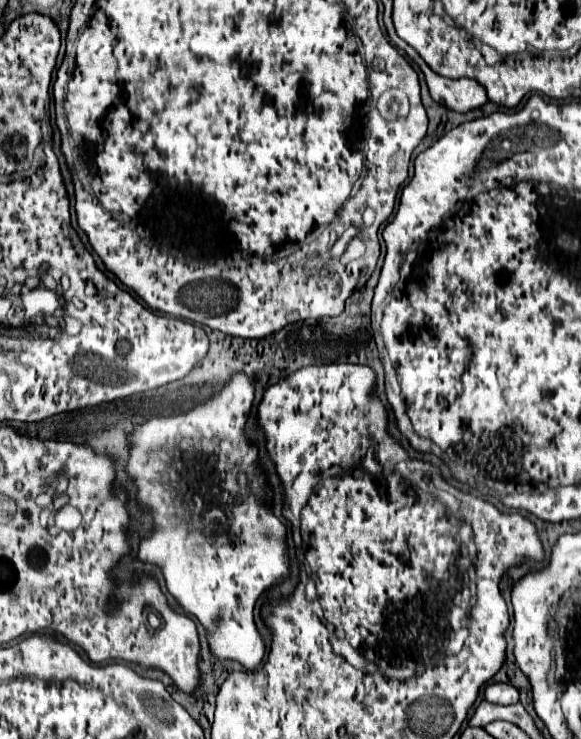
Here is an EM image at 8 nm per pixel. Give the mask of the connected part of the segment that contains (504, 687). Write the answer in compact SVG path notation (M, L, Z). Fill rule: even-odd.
M492 683L486 687L486 701L498 705L514 705L520 699L520 691L508 683Z

